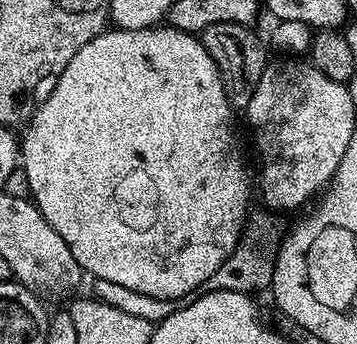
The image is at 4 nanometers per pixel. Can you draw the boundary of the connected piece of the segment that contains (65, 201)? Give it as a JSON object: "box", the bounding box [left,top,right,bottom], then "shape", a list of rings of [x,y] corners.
{"box":[22,27,254,301],"shape":[[[153,27],[150,29],[113,28],[111,31],[98,34],[94,39],[90,39],[90,43],[83,45],[78,51],[78,55],[74,55],[74,59],[70,59],[70,63],[66,63],[66,67],[59,70],[57,77],[60,78],[57,79],[52,94],[41,103],[40,110],[32,117],[32,126],[29,127],[28,134],[22,137],[22,166],[30,181],[31,200],[44,214],[46,223],[50,223],[50,227],[54,227],[54,231],[58,231],[58,235],[62,235],[66,247],[70,247],[70,255],[74,255],[74,259],[80,264],[81,270],[85,274],[93,273],[94,276],[101,277],[102,280],[109,281],[110,284],[117,285],[120,289],[129,289],[132,293],[141,293],[142,296],[153,297],[156,301],[172,301],[175,297],[185,296],[184,298],[187,298],[189,295],[195,294],[200,285],[206,283],[206,279],[210,279],[210,275],[214,275],[214,271],[218,271],[218,267],[222,267],[225,259],[236,249],[236,244],[240,242],[244,226],[250,217],[248,204],[252,201],[252,189],[254,193],[254,177],[253,174],[252,177],[248,174],[248,165],[244,162],[244,149],[240,146],[239,139],[236,138],[235,127],[232,126],[234,110],[232,104],[228,102],[228,92],[224,89],[224,81],[220,78],[220,72],[214,63],[214,59],[210,59],[210,55],[206,51],[204,44],[201,43],[199,36],[184,33],[180,29],[171,27]]]}

